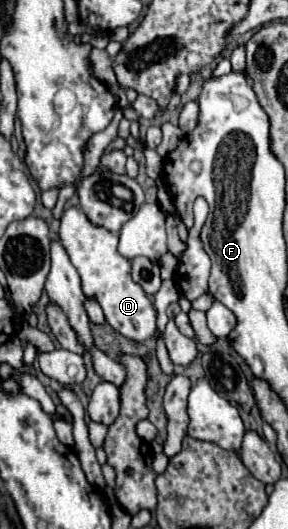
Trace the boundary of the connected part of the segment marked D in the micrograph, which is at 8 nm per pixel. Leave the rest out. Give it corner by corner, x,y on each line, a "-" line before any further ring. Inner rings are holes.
69,207
63,213
59,235
61,235
61,245
65,247
71,263
81,275
81,287
83,287
85,297
91,297
101,305
107,323
117,333
121,333
123,337
131,341
141,343
141,341
155,337
157,311
149,295
141,289
141,285
137,285
131,279
131,261
119,255
117,235
103,227
91,225
85,213
77,207

